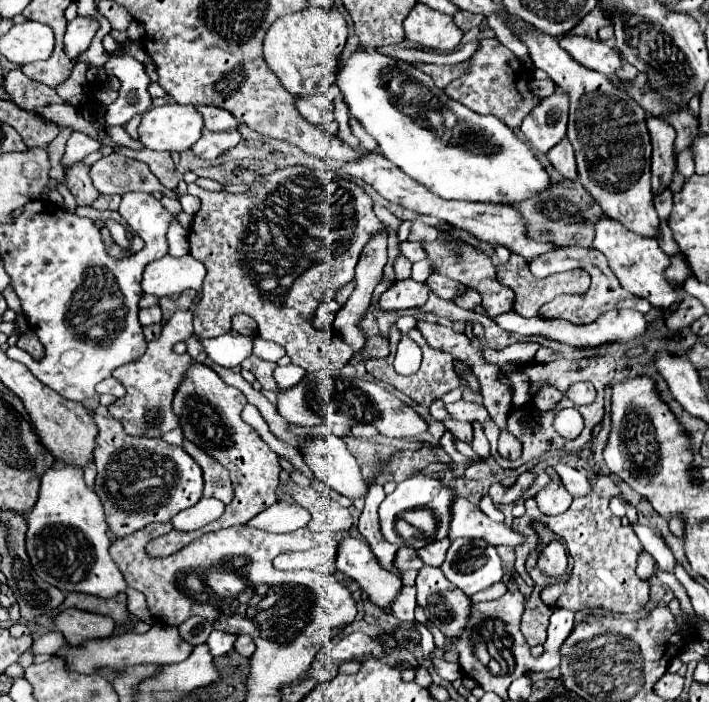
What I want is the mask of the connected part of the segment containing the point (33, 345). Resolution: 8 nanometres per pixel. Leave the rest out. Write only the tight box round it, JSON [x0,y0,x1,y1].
[17,331,43,359]

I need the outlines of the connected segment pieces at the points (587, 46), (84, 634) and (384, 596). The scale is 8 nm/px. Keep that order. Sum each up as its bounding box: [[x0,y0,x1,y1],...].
[[559,37,623,75],[53,609,115,647],[337,539,401,615]]

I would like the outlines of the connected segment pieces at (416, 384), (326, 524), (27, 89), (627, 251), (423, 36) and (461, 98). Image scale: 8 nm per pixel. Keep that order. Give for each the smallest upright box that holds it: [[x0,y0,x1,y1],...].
[[365,327,461,407],[291,485,353,539],[3,69,65,111],[593,217,679,311],[403,3,463,51],[445,39,539,129]]

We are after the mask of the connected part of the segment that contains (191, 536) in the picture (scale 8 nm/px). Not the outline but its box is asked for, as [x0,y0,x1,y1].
[147,363,281,557]

